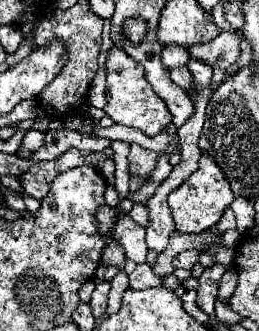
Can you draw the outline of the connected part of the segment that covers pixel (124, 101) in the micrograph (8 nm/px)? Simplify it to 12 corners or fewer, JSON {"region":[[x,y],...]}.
{"region":[[109,50],[105,112],[155,136],[171,124],[141,64]]}

